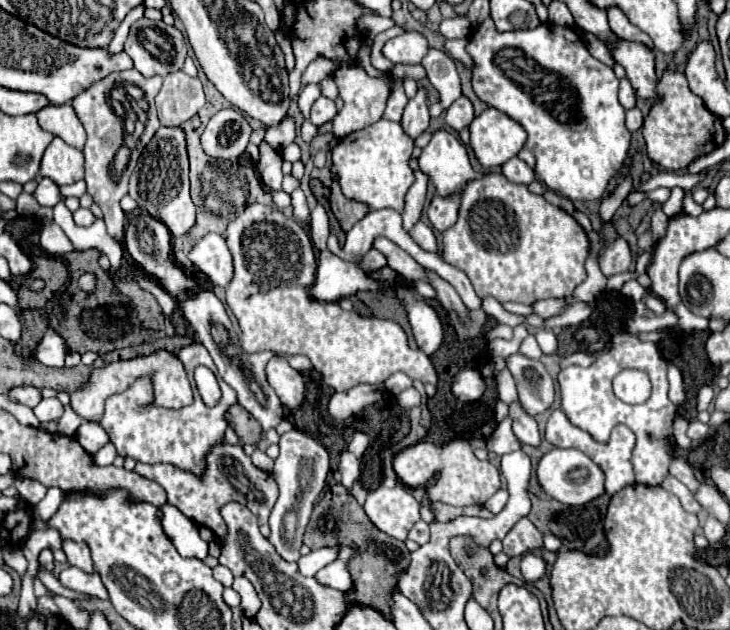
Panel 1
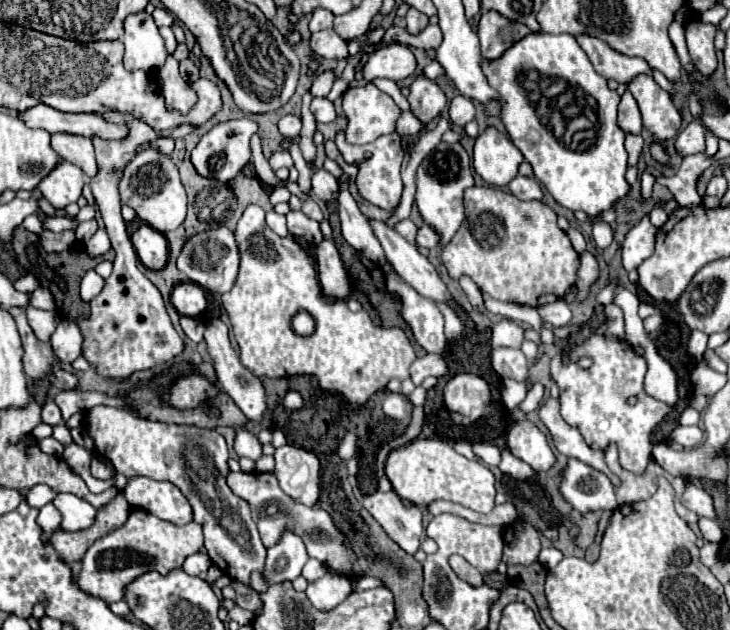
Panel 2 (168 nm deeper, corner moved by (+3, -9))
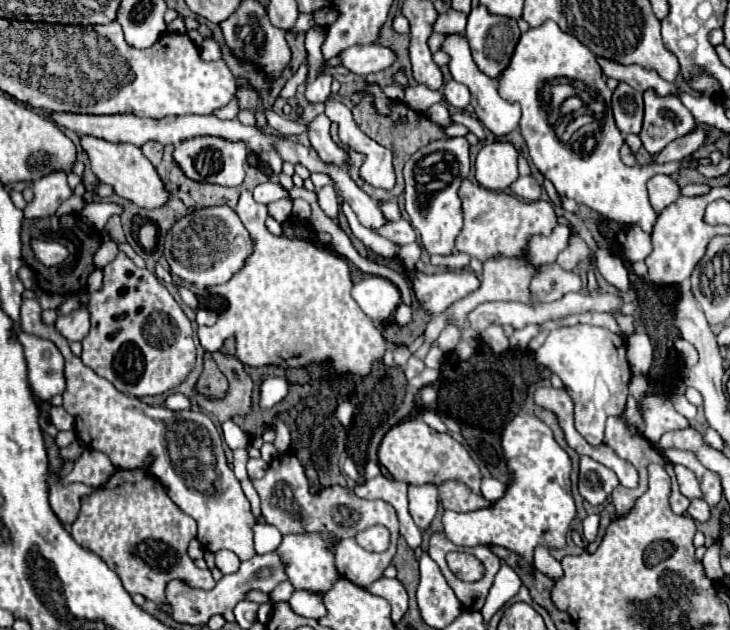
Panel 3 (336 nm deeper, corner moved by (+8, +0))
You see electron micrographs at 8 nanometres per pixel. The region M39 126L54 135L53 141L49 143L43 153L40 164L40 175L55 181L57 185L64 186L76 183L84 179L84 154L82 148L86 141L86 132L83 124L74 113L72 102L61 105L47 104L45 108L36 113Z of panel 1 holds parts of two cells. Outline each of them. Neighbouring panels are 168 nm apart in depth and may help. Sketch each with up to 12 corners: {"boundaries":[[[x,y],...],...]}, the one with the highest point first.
{"boundaries":[[[72,102],[47,104],[36,113],[39,126],[82,150],[83,124]],[[54,136],[40,175],[64,186],[84,179],[83,151]]]}

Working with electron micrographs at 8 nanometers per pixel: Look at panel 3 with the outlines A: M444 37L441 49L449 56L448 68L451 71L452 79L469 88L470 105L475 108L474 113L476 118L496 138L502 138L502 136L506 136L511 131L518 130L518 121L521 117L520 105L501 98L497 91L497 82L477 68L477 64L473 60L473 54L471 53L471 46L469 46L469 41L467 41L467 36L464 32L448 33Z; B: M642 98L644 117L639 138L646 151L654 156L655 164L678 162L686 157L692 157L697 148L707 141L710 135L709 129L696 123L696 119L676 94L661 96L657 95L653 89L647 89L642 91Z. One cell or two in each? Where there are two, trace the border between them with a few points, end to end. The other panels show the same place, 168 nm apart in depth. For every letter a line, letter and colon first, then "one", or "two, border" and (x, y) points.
A: one
B: two, border (698, 126), (674, 138), (653, 155)

